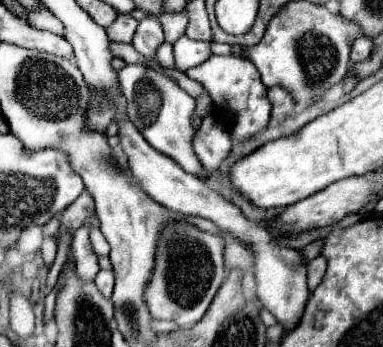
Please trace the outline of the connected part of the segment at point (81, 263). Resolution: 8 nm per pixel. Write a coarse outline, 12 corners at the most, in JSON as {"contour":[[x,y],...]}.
{"contour":[[89,223],[73,235],[75,273],[93,281],[100,270],[89,241]]}

